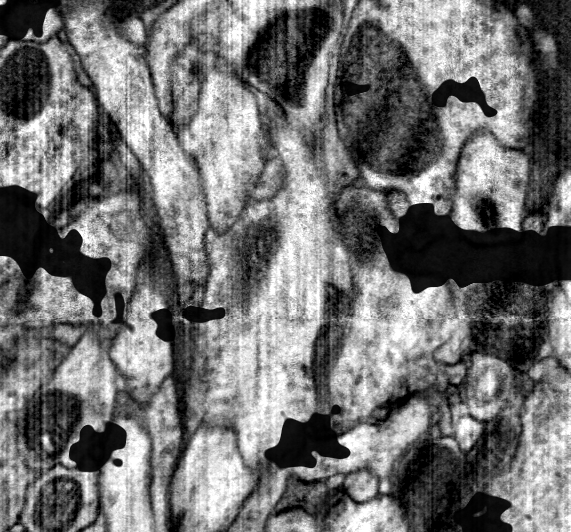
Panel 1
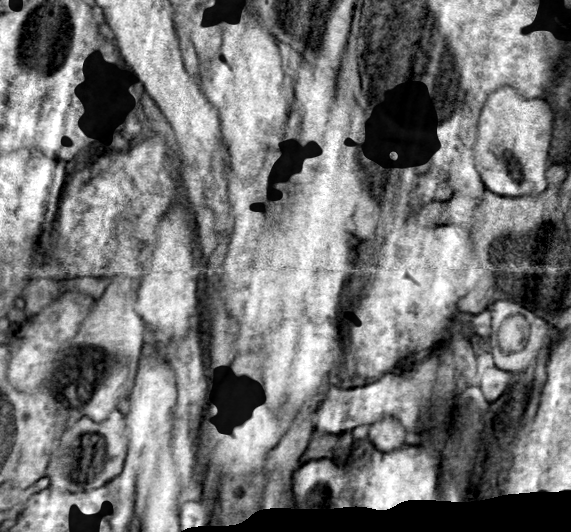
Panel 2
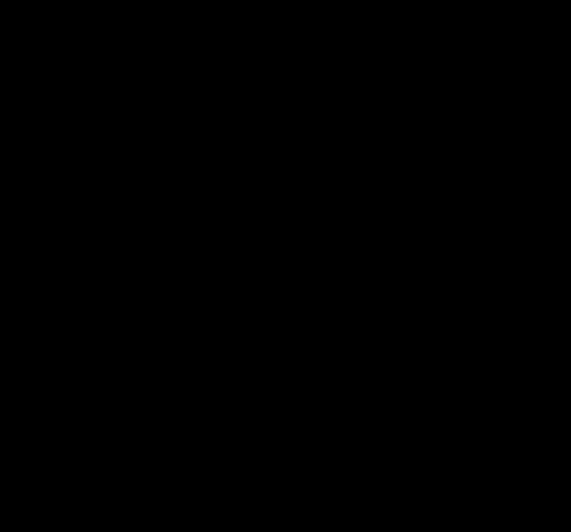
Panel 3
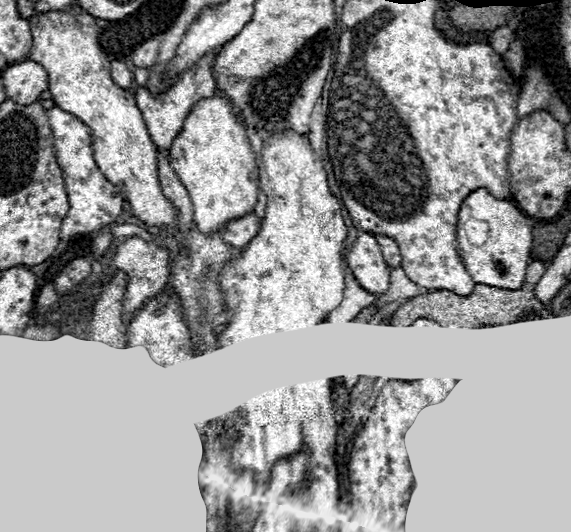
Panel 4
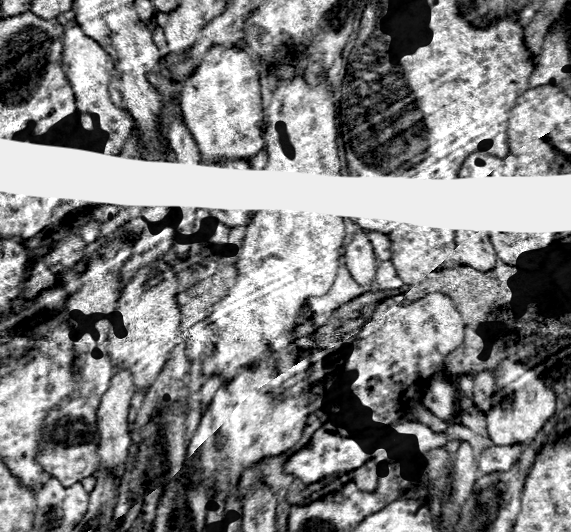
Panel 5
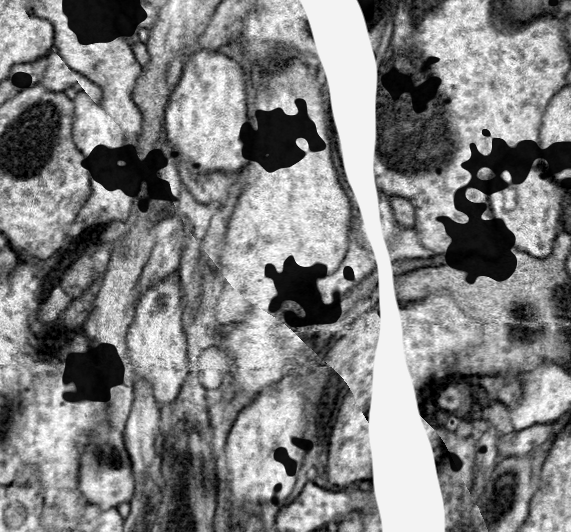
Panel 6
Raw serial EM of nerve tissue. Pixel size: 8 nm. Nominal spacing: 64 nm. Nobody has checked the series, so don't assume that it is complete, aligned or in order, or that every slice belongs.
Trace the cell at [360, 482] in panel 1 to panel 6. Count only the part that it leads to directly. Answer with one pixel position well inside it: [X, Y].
[350, 529]

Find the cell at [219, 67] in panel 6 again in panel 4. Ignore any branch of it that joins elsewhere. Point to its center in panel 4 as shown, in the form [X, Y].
[213, 158]

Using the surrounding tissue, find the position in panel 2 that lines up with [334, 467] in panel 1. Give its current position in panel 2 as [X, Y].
[360, 418]

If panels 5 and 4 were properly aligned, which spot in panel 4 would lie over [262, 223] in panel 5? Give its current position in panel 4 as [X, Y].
[264, 237]

